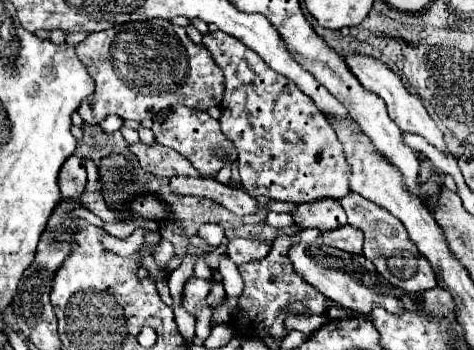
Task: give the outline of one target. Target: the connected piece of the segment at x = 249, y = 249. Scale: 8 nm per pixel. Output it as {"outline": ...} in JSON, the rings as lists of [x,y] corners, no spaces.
{"outline":[[[234,238],[228,242],[228,256],[234,264],[248,264],[262,258],[262,250],[268,250],[270,244],[254,238]]]}

